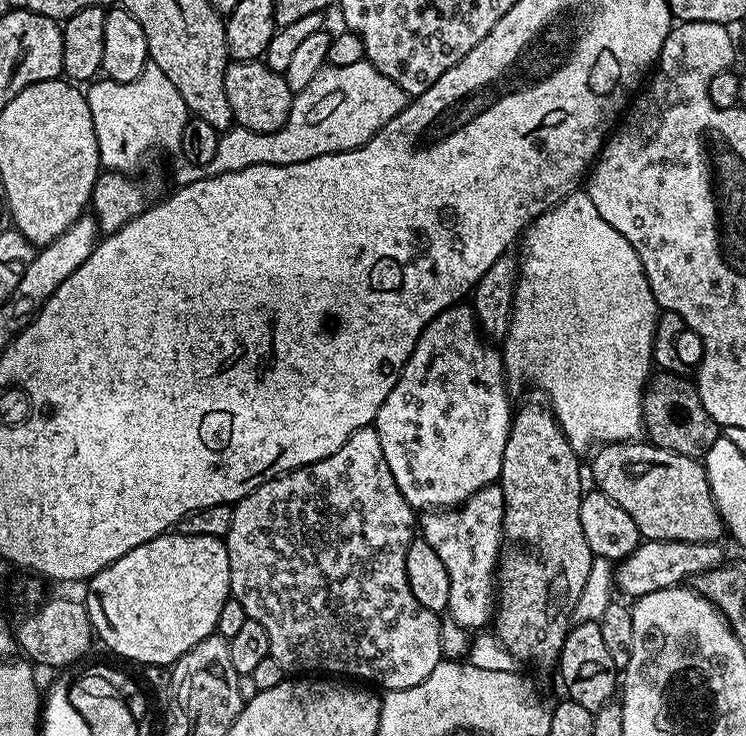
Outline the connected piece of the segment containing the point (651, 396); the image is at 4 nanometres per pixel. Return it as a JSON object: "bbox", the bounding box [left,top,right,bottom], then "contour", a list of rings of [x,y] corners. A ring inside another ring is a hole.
{"bbox":[644,370,722,458],"contour":[[[660,370],[644,389],[644,431],[656,447],[696,458],[708,451],[722,429],[706,414],[702,398],[691,379]]]}

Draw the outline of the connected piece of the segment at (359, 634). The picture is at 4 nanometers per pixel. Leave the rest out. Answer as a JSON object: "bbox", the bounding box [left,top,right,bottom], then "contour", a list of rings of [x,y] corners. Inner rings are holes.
{"bbox":[226,426,442,692],"contour":[[[369,426],[358,430],[348,439],[346,446],[342,446],[342,450],[334,450],[330,458],[322,458],[313,464],[295,468],[285,476],[276,476],[270,482],[246,494],[246,498],[235,504],[230,530],[226,537],[230,558],[231,599],[242,602],[242,610],[246,610],[248,619],[259,622],[262,630],[266,630],[266,638],[270,638],[268,654],[276,659],[278,666],[282,666],[285,673],[339,674],[341,677],[355,678],[369,685],[377,684],[372,686],[390,692],[418,686],[422,678],[430,678],[434,666],[438,666],[442,659],[440,650],[442,620],[437,613],[426,610],[426,606],[422,606],[418,598],[414,598],[410,590],[410,582],[406,578],[406,550],[413,542],[412,528],[414,532],[417,524],[417,513],[406,502],[406,498],[402,498],[402,490],[398,490],[398,482],[394,482],[394,474],[390,474],[390,466],[386,466],[386,454],[382,454],[382,442],[375,427]]]}

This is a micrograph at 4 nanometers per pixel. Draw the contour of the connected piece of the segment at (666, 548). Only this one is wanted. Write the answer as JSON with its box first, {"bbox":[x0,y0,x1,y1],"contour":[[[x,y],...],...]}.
{"bbox":[614,540,726,598],"contour":[[[644,540],[638,547],[623,557],[619,561],[620,564],[614,568],[614,584],[617,589],[620,588],[626,595],[631,598],[639,598],[646,594],[654,594],[654,590],[666,590],[667,588],[675,588],[683,585],[685,582],[691,581],[693,576],[702,574],[706,570],[714,570],[721,567],[725,563],[726,557],[720,549],[721,545],[716,542],[678,542],[677,540]]]}

